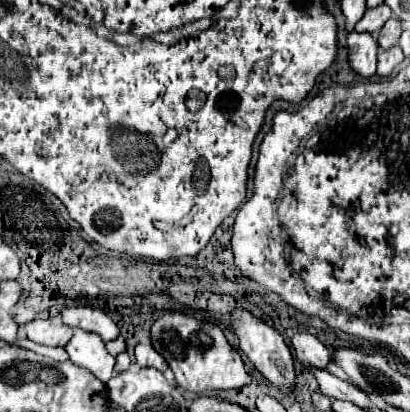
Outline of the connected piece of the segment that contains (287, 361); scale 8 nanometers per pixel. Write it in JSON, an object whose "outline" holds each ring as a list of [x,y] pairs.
{"outline":[[[243,308],[231,310],[231,328],[233,328],[235,338],[239,340],[239,350],[253,362],[253,366],[273,386],[277,386],[277,388],[281,388],[289,394],[293,384],[295,384],[295,368],[293,368],[293,358],[291,358],[289,346],[285,342],[285,336],[279,330],[267,326],[259,316],[255,316],[255,314],[251,314],[249,310],[243,310]]]}

